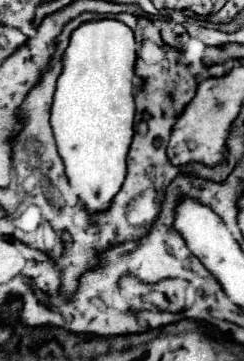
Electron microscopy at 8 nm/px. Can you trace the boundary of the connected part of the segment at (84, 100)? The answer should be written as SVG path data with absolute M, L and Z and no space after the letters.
M103 19L75 29L63 55L63 73L51 107L51 127L69 185L83 201L87 215L107 211L127 175L127 153L135 133L135 51L133 31L125 23Z

